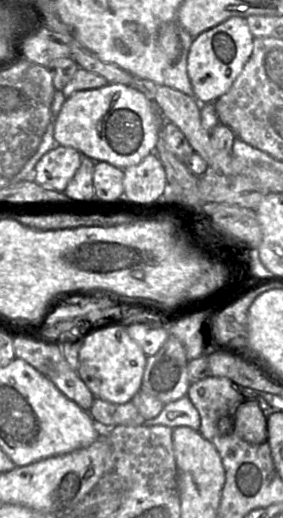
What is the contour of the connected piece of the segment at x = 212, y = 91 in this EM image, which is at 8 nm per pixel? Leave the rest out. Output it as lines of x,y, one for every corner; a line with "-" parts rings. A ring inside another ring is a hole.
231,17
193,38
188,52
187,73
195,99
201,105
214,103
231,88
251,56
253,41
246,19
241,17

